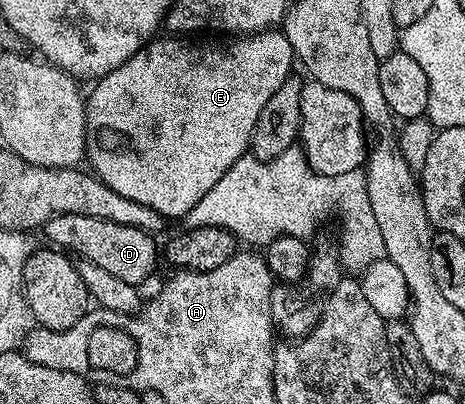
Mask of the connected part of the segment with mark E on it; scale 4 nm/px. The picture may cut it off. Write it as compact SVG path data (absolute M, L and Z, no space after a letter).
M278 28L262 30L259 34L230 36L226 38L227 42L194 42L198 40L191 40L186 36L162 37L158 36L147 42L128 60L124 60L120 68L108 72L93 83L94 91L86 98L86 158L94 177L108 184L112 192L120 192L120 196L128 196L128 200L136 200L136 204L144 204L144 208L160 212L163 219L182 220L189 210L196 208L196 204L204 200L204 196L212 189L212 184L216 184L216 180L220 180L220 176L224 176L224 172L228 172L232 164L236 164L236 160L240 160L249 151L252 128L256 128L256 116L260 116L264 104L272 100L276 88L280 88L280 84L284 84L292 76L293 70L290 69L296 66L296 59L292 44L288 44L285 33Z

